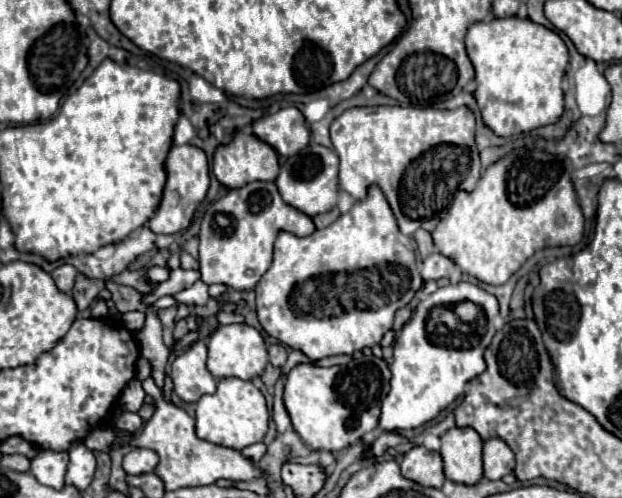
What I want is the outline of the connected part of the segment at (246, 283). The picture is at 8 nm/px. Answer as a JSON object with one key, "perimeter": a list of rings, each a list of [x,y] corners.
{"perimeter":[[[248,183],[228,191],[206,213],[200,225],[200,273],[206,285],[220,283],[236,291],[252,291],[272,265],[272,247],[280,231],[308,237],[314,223],[308,215],[288,207],[274,183]]]}

